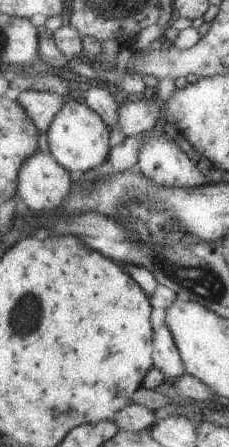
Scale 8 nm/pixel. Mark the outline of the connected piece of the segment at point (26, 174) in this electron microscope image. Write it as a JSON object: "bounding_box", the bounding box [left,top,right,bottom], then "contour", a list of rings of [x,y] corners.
{"bounding_box":[17,150,72,212],"contour":[[[38,150],[22,164],[17,176],[17,191],[22,205],[36,212],[51,212],[67,200],[72,175],[53,158]]]}

